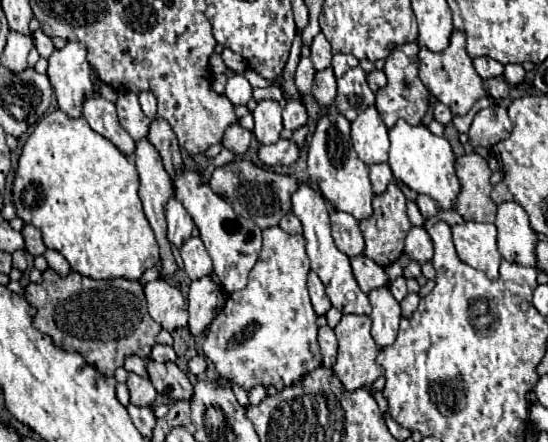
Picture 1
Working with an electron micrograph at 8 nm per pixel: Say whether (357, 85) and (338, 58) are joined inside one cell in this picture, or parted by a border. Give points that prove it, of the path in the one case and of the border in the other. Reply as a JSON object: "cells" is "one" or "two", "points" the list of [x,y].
{"cells":"two","points":[[336,78],[342,77],[347,71],[349,71],[349,69],[354,69],[355,67],[360,66]]}

